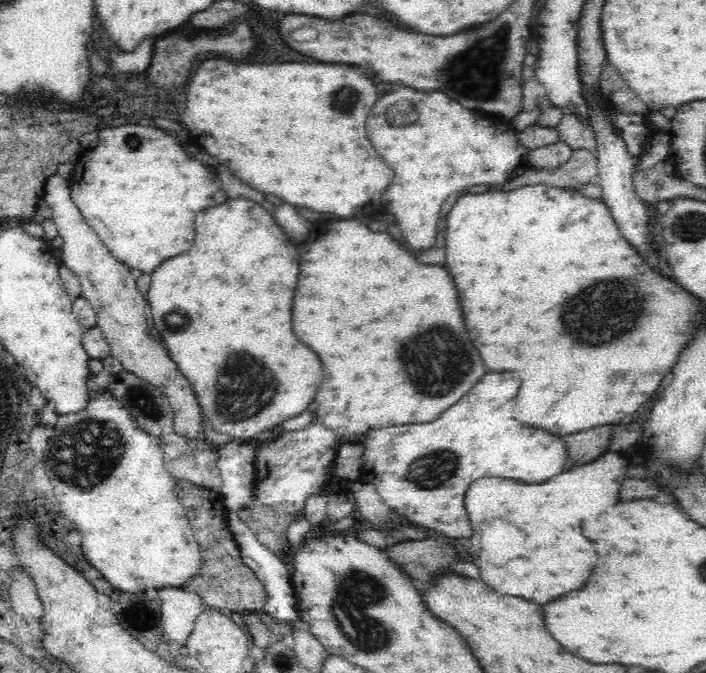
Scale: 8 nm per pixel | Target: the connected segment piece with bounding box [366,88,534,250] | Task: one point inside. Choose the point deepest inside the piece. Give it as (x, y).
(418, 154)

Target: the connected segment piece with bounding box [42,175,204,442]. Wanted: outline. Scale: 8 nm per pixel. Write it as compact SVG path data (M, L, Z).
M60 175L50 176L47 178L44 194L42 198L52 211L52 222L56 225L58 235L62 239L61 253L63 263L80 279L81 296L88 299L92 303L93 309L97 314L97 327L102 330L109 347L111 348L111 356L119 360L124 371L131 372L154 385L161 390L167 397L169 405L173 410L173 429L180 436L186 436L197 442L203 435L204 429L200 426L202 419L201 406L197 402L195 392L193 391L190 381L179 371L178 365L170 358L165 348L160 344L158 336L154 331L148 328L146 323L146 299L136 287L136 280L130 277L130 269L114 256L110 254L105 244L90 227L88 221L82 215L82 211L78 205L74 203L70 192L70 181L60 177Z

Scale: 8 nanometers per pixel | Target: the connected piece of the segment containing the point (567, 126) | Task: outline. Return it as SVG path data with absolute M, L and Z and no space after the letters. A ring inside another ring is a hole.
M565 111L562 120L558 124L560 140L572 147L572 150L588 149L596 152L597 144L595 136L588 124L578 119L577 115Z

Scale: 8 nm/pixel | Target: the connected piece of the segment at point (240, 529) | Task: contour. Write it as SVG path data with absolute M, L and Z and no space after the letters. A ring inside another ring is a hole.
M225 507L226 525L232 531L237 547L240 549L241 561L256 575L256 579L263 585L266 594L266 612L272 618L284 620L284 622L297 622L298 609L297 598L290 580L288 563L270 552L250 530L245 522L240 520L235 512Z

